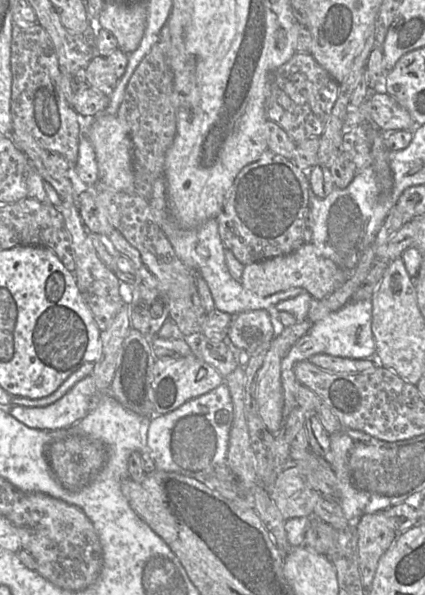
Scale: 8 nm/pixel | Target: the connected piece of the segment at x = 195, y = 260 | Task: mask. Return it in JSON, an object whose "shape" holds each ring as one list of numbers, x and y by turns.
{"shape":[[165,213,161,228,182,263,192,272,199,274,206,281,214,301,215,309,221,312,233,316,247,311,268,311,269,309,274,309,278,303,286,299,293,298,300,294,309,293,303,288,294,287,268,297,259,297,244,288,240,282,237,282,231,277,226,266,224,257,225,246,219,235,218,221,216,218,211,218,196,228,188,229,177,225,171,218,170,214]]}

